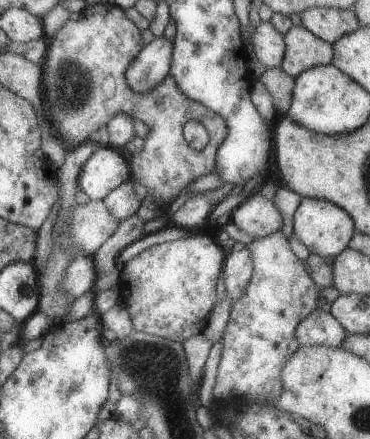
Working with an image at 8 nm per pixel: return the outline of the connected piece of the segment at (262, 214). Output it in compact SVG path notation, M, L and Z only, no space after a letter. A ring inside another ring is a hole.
M257 190L231 210L230 220L238 230L254 239L281 230L282 226L282 217L274 203L262 198Z

